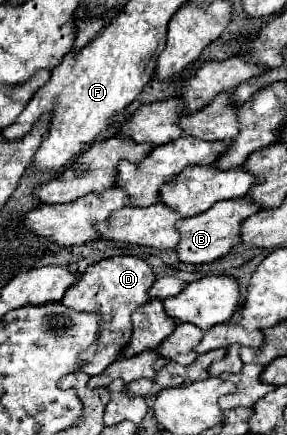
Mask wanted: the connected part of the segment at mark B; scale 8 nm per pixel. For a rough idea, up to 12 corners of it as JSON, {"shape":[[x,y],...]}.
{"shape":[[249,197],[181,219],[179,259],[211,263],[241,245]]}

